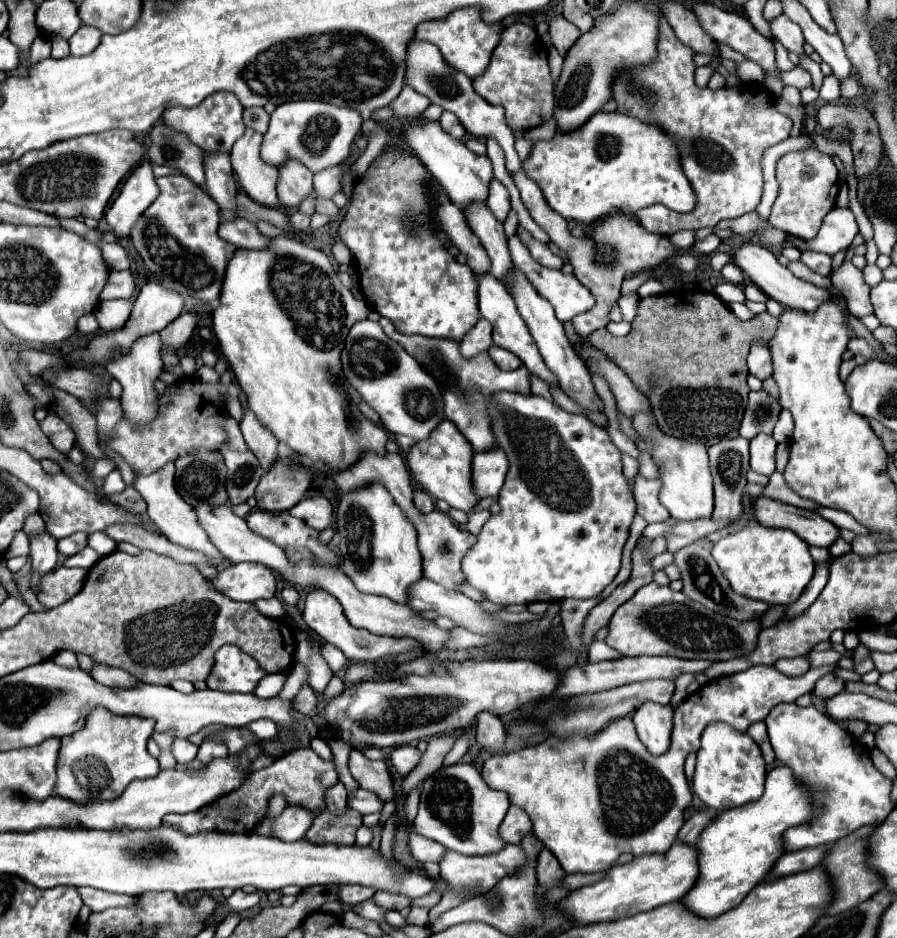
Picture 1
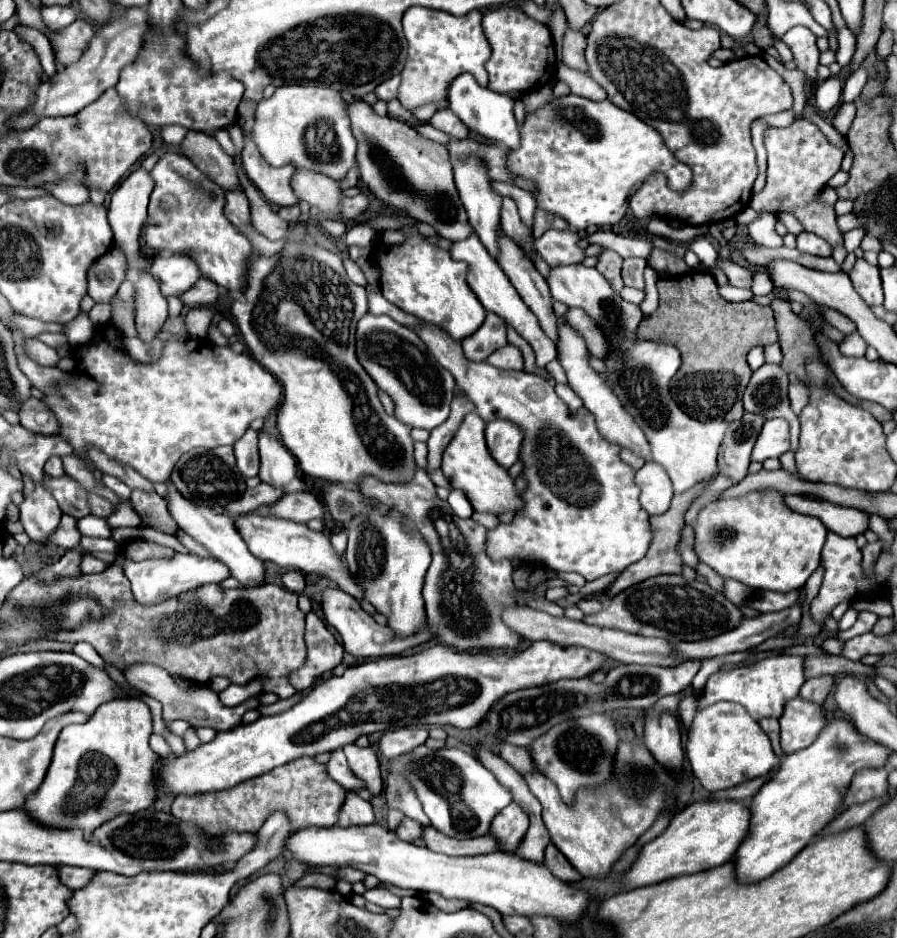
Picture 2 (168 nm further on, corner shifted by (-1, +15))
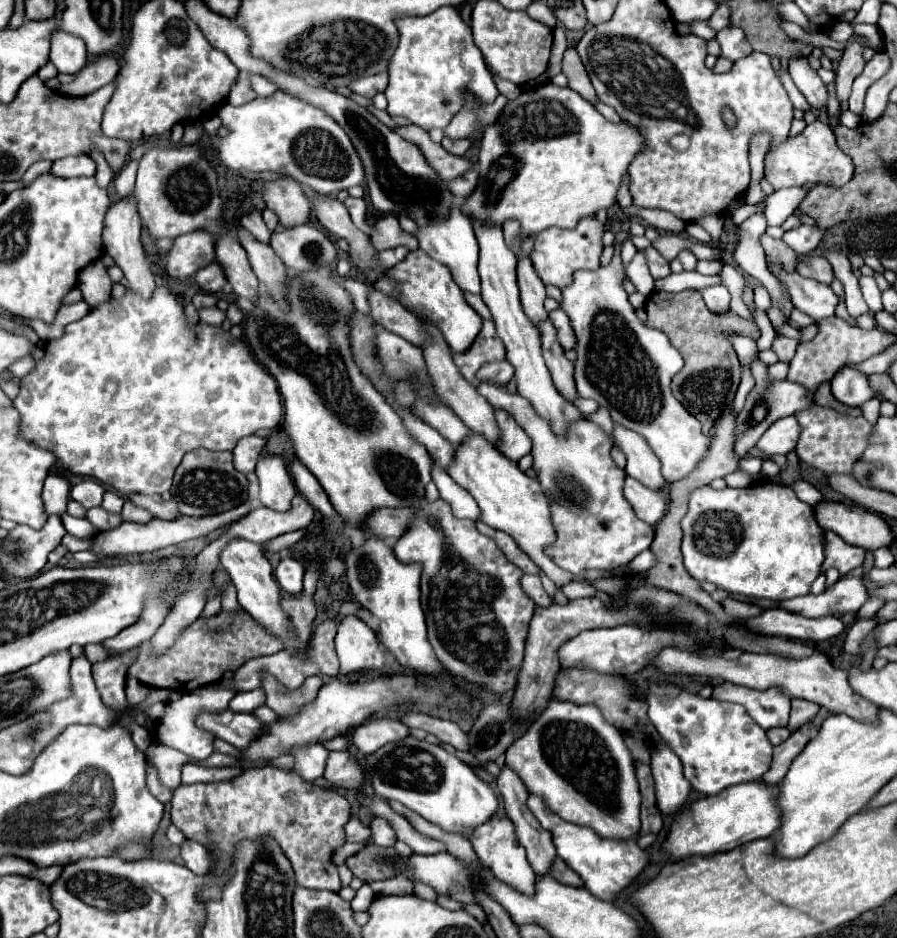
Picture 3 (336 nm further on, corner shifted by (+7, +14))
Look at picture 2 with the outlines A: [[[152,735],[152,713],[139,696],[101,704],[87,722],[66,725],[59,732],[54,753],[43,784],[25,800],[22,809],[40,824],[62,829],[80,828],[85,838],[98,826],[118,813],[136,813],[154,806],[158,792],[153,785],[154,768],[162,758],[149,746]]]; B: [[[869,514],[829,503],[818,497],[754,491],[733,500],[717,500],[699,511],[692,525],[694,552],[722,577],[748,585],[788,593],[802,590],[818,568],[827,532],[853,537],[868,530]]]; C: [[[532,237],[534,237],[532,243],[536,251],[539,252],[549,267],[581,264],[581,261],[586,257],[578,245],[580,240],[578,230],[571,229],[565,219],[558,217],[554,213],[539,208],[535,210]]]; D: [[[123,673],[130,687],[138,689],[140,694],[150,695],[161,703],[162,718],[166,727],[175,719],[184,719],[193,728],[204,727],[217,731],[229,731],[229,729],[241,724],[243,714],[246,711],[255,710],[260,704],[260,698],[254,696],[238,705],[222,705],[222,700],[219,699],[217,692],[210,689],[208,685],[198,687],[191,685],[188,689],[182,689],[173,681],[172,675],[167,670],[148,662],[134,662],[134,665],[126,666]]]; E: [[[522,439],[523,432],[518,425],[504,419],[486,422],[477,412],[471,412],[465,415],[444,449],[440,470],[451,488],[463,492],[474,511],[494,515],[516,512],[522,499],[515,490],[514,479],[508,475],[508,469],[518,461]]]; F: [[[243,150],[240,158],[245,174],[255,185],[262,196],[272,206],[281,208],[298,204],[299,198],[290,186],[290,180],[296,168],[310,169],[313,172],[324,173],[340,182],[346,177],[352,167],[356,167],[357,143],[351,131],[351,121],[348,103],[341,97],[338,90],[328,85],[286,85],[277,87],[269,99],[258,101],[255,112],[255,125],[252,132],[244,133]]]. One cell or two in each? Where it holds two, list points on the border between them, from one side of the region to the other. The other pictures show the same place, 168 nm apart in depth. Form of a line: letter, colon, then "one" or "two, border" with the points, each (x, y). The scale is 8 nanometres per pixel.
A: one
B: two, border (784, 494), (783, 502), (789, 508), (801, 514), (809, 514), (816, 517), (828, 531)
C: two, border (570, 229), (547, 229), (534, 238)
D: one
E: two, border (486, 422), (483, 434), (488, 453), (501, 467), (507, 470)
F: two, border (251, 132), (252, 141), (256, 149), (270, 164), (273, 166), (291, 164), (295, 168)

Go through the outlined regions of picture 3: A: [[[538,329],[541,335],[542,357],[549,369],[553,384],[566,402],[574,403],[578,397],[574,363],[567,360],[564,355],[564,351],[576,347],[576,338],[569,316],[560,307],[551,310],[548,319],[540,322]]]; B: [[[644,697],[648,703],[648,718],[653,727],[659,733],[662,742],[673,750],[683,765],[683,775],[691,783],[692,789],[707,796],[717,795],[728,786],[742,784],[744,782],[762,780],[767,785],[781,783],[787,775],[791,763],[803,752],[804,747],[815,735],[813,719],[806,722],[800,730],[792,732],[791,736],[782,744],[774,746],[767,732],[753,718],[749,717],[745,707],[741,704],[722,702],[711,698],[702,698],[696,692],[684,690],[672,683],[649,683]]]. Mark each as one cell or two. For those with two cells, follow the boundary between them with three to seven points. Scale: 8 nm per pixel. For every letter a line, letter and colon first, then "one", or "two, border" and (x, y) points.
A: two, border (549, 318), (555, 331), (557, 343), (563, 351)
B: two, border (774, 746), (771, 763), (760, 778)

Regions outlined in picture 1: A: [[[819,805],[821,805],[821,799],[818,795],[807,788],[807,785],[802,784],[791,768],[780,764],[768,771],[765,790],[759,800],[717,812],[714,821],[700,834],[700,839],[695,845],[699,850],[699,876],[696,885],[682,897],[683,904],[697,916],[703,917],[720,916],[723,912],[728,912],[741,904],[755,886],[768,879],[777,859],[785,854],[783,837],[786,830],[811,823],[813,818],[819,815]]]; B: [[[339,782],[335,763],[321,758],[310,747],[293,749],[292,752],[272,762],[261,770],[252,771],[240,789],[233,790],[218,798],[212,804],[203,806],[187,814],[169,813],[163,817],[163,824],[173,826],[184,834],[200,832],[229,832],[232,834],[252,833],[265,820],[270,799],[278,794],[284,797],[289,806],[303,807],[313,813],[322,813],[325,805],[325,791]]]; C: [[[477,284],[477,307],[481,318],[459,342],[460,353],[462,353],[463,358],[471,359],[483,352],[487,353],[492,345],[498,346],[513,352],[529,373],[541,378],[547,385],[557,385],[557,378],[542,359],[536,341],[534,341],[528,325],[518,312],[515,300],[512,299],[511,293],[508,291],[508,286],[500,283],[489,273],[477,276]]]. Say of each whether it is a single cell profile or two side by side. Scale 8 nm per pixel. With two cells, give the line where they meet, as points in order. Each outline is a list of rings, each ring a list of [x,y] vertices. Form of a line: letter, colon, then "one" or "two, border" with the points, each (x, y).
A: one
B: one
C: two, border (481, 317), (491, 323), (493, 344)

